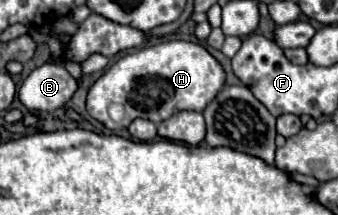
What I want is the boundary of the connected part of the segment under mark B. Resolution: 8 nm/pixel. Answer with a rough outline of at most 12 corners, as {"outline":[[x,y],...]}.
{"outline":[[46,63],[28,75],[18,95],[30,111],[66,107],[76,79]]}

